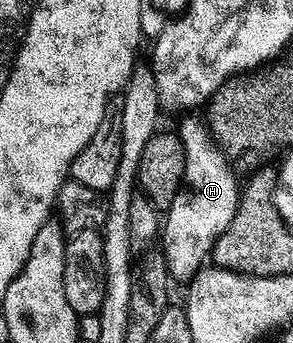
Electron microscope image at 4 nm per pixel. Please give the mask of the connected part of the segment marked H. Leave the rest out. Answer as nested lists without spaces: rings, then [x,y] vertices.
[[[194,113],[187,114],[183,118],[186,120],[176,127],[186,150],[184,186],[170,203],[160,227],[160,255],[166,259],[169,278],[174,281],[193,280],[203,270],[204,264],[211,258],[214,242],[224,229],[228,229],[232,217],[236,217],[240,194],[240,181],[238,183],[237,177],[230,172],[230,163],[226,160],[229,158],[216,146],[209,126],[196,116]]]

